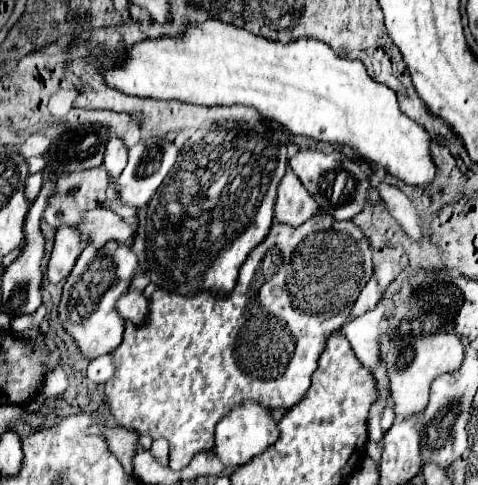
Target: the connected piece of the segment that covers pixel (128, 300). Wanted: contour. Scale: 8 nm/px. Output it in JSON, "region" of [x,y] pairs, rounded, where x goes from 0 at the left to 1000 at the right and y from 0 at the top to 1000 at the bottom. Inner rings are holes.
{"region":[[[270,600],[262,612],[253,612],[253,621],[245,625],[245,641],[262,662],[274,662],[278,670],[299,670],[312,633],[308,633],[308,616],[299,612],[295,600]]]}

